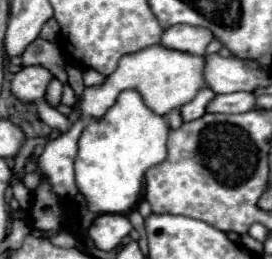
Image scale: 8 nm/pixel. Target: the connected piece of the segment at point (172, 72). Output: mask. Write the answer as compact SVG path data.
M161 44L127 54L125 58L119 60L117 70L111 76L107 76L105 84L101 84L99 88L85 88L83 100L79 102L81 116L101 118L107 112L107 108L111 108L115 104L119 92L127 90L127 88L139 90L145 104L153 112L165 116L171 110L177 110L177 108L185 106L187 102L191 102L195 98L197 90L207 86L203 68L205 68L205 56L181 54L179 50L165 50L165 46L161 46Z

